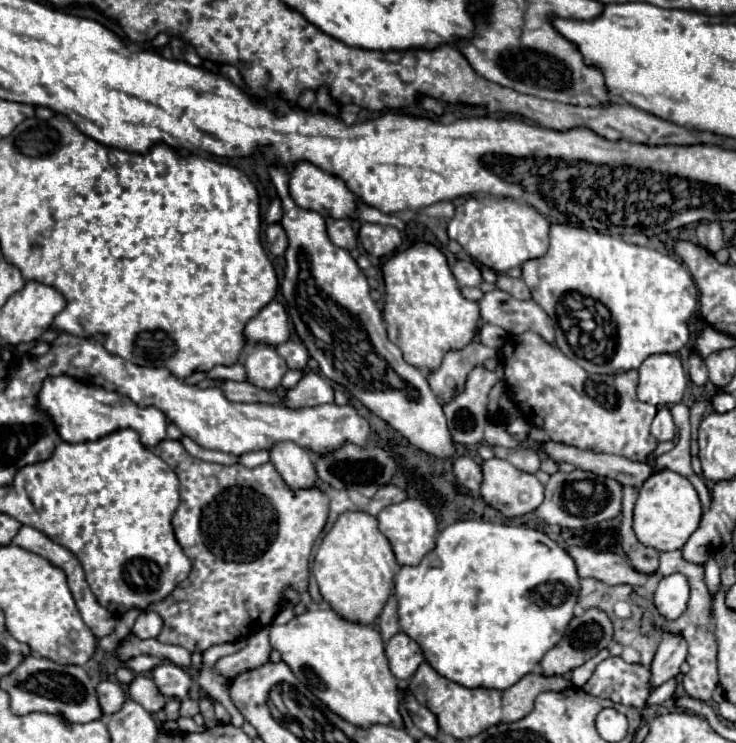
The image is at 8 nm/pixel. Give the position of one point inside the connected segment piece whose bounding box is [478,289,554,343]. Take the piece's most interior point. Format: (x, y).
(499, 308)

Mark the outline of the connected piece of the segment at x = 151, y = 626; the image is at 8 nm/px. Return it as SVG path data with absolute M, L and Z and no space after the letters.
M142 611L132 627L132 633L140 639L154 639L154 637L158 637L160 629L162 629L160 615L154 611Z

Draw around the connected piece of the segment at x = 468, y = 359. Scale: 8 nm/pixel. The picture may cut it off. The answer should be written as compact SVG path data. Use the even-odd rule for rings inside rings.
M472 341L458 351L448 351L446 357L442 359L438 371L426 371L424 375L430 383L430 389L434 391L436 399L444 405L462 391L466 375L476 365L484 363L490 357L496 357L496 349L490 349L478 341Z

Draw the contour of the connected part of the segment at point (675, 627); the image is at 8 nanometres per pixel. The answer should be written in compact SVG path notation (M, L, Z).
M664 551L664 553L660 553L658 573L682 573L690 583L690 603L688 603L686 613L676 621L668 621L664 631L670 631L670 633L678 631L688 641L688 659L686 661L690 665L690 671L684 675L682 685L690 697L708 703L708 701L712 701L712 691L718 685L718 667L716 667L716 649L718 647L716 647L714 625L712 625L712 615L710 615L712 597L710 597L706 583L704 583L704 567L684 561L680 551Z

